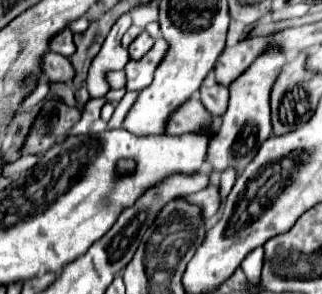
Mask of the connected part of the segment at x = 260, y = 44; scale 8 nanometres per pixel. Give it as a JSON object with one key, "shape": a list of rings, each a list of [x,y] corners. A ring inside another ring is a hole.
{"shape":[[[255,36],[249,40],[241,40],[239,44],[227,48],[215,66],[215,82],[229,86],[249,64],[265,50],[267,44],[277,44],[277,40],[269,40],[269,36]]]}

